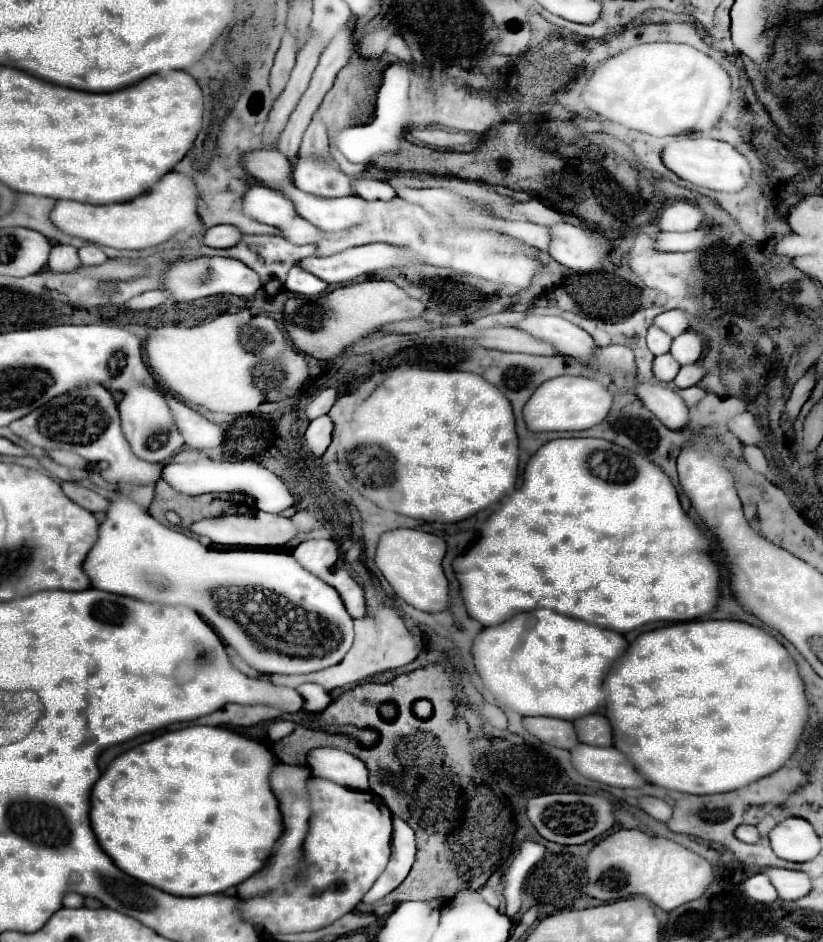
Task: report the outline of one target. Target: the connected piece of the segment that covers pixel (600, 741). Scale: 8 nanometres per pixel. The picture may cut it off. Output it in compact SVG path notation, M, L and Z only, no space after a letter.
M594 713L590 717L580 717L578 721L574 721L574 729L576 729L576 735L578 735L580 743L600 745L600 747L612 745L610 723L600 713Z

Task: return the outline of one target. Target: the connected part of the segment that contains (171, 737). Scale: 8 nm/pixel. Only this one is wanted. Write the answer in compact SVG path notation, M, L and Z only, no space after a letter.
M186 727L186 729L162 733L156 739L150 739L150 741L138 745L136 749L130 749L130 751L122 753L120 757L116 757L108 765L108 769L102 773L102 777L96 781L96 785L92 789L90 821L92 821L94 835L98 837L98 845L102 845L102 851L126 875L130 875L142 883L148 883L156 889L162 889L170 895L180 895L180 897L212 895L212 893L222 893L228 887L240 885L250 875L254 875L258 869L262 869L264 861L270 857L272 847L282 833L282 815L278 813L278 801L268 785L268 775L274 765L276 765L276 759L270 755L270 751L260 741L248 739L248 737L238 735L224 727Z

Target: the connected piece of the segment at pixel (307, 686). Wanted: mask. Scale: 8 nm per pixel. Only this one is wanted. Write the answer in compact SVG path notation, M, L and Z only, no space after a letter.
M304 683L304 685L300 685L300 695L312 699L312 711L314 713L316 711L324 711L330 705L330 701L332 701L330 693L326 689L322 689L320 685L316 685L316 683Z

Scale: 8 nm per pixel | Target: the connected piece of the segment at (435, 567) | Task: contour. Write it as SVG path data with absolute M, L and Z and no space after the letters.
M392 529L380 535L374 563L386 577L396 597L420 611L442 611L448 607L448 581L442 571L446 543L442 537L416 529Z

